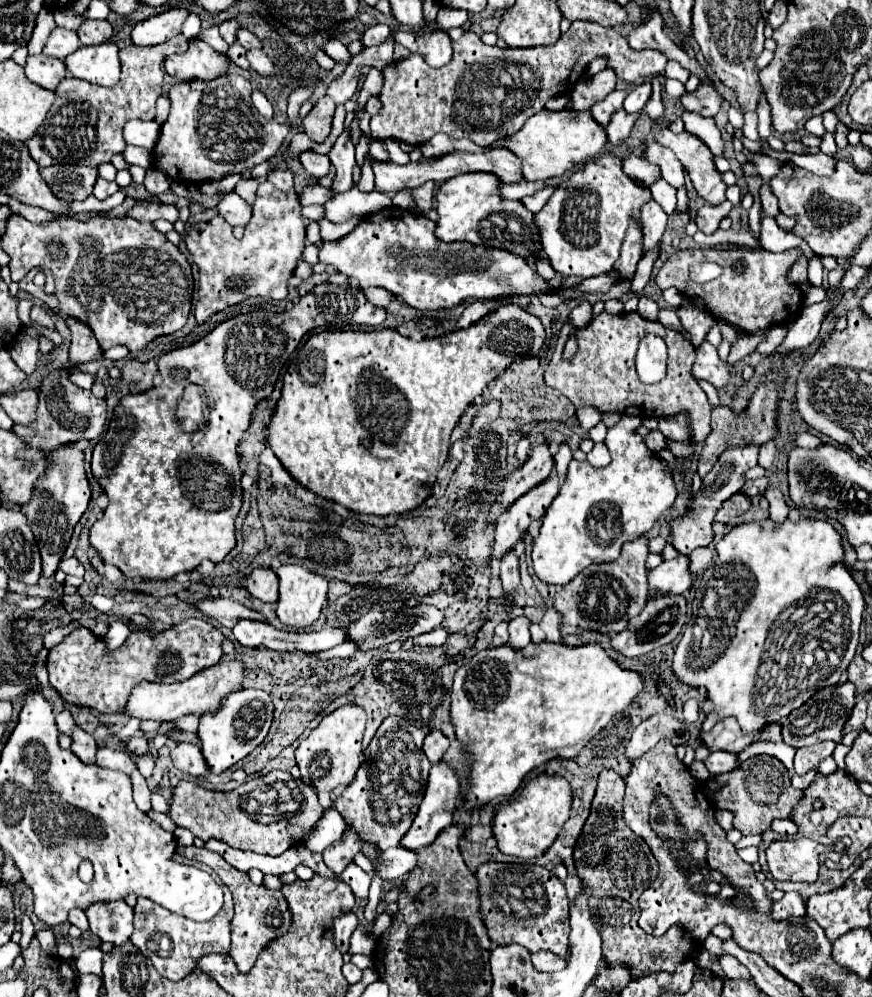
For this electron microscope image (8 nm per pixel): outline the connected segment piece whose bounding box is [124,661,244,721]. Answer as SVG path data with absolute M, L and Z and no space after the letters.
M220 661L204 671L200 671L198 675L192 675L186 681L178 681L178 683L138 683L138 687L134 687L134 691L130 693L130 699L126 703L124 713L128 717L136 717L140 721L144 719L152 719L152 721L176 721L182 715L202 715L206 711L216 711L220 701L232 693L234 689L242 687L242 679L244 679L244 667L242 661Z

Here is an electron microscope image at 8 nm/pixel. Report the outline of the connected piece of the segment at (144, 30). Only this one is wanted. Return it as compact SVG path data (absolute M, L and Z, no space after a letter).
M186 9L164 11L160 15L154 15L146 21L132 25L130 39L138 47L150 47L150 45L166 43L168 39L172 39L180 33L180 27L182 27L186 17L188 17Z

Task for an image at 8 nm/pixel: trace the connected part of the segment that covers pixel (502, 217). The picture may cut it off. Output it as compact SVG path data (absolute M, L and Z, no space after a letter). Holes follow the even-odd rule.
M464 173L444 181L436 193L436 237L440 241L468 241L474 245L488 245L512 251L524 259L532 259L532 253L540 251L538 229L532 221L532 213L524 209L520 201L506 201L498 195L498 177L492 173ZM510 217L516 217L520 225L506 225Z

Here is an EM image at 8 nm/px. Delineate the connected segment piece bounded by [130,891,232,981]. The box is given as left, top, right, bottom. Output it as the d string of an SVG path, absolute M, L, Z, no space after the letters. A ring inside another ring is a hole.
M226 891L222 911L218 911L218 915L214 919L204 921L204 923L188 921L186 917L170 913L146 897L138 897L138 903L134 907L134 933L132 933L130 941L146 957L150 957L150 961L154 963L154 967L160 975L164 975L166 979L172 979L172 981L180 981L196 969L198 959L202 955L228 953L228 949L230 949L230 919L232 919L232 895L230 895L230 891ZM164 935L172 943L170 949L162 949Z

